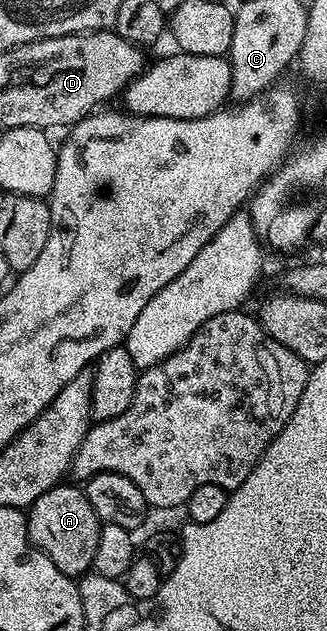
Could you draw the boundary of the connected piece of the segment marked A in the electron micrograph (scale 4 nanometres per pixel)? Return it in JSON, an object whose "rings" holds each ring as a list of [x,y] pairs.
{"rings":[[[67,484],[53,486],[30,505],[26,510],[27,533],[31,536],[32,545],[53,559],[53,567],[57,567],[57,571],[66,577],[79,579],[93,566],[101,522],[93,507],[89,507],[86,492],[78,484]]]}

